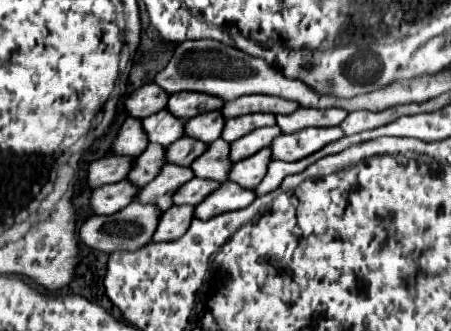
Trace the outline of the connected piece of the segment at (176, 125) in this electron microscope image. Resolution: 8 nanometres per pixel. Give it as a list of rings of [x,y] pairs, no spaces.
[[[161,110],[153,116],[147,116],[143,120],[143,128],[151,142],[157,142],[167,148],[169,144],[173,144],[185,134],[185,122],[187,120],[173,116],[169,110]]]

